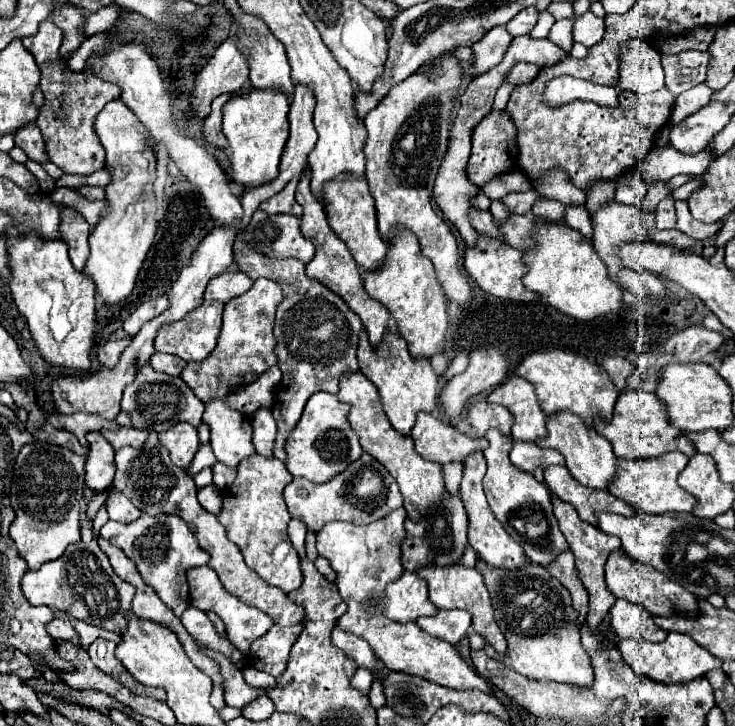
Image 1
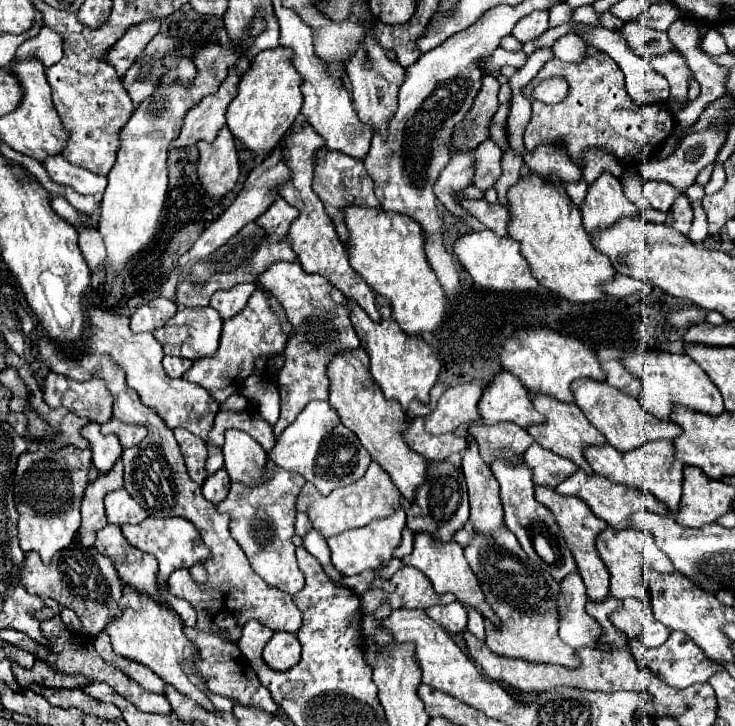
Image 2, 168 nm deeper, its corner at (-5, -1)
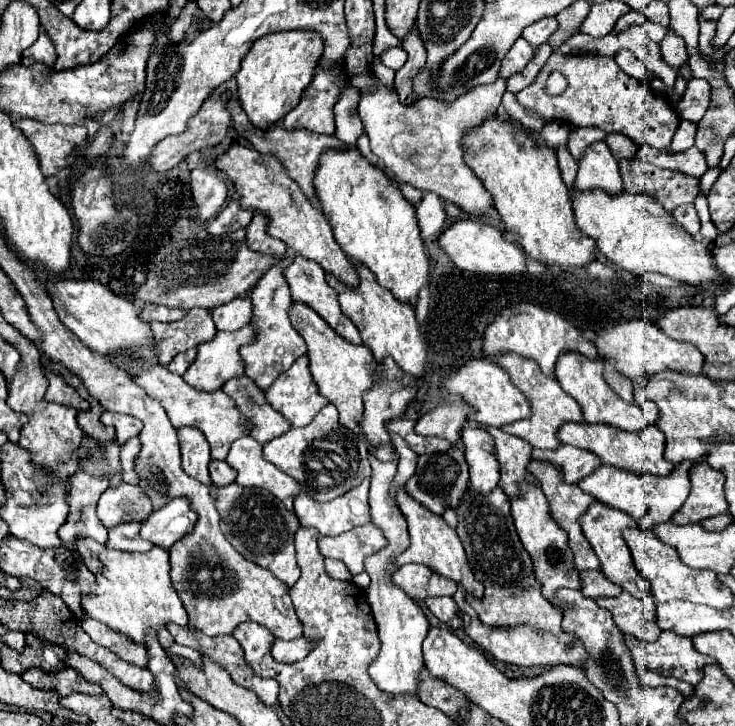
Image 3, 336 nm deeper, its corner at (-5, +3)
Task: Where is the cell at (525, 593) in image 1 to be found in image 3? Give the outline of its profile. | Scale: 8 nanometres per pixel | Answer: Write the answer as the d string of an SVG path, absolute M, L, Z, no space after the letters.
M467 488L461 498L461 506L457 506L455 512L459 518L457 534L465 546L469 564L475 572L475 578L485 586L483 598L473 598L471 594L465 596L479 620L487 626L531 624L539 630L559 634L563 614L541 596L541 584L535 580L531 558L523 550L513 526L509 496L501 488L491 490L489 494L473 494L473 490Z

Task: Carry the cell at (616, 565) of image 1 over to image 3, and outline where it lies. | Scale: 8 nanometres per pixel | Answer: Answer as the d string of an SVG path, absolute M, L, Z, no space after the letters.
M593 502L593 504L589 506L589 512L581 514L579 524L581 524L583 534L585 534L587 540L591 542L591 546L593 546L593 550L595 550L599 562L601 562L601 572L603 572L611 582L619 584L623 590L627 590L629 594L633 594L635 598L645 598L647 592L651 590L651 588L649 588L649 582L647 582L647 579L637 570L637 566L635 566L633 558L631 558L631 552L629 552L629 548L627 548L627 544L625 544L625 540L623 540L623 536L621 536L621 532L623 532L625 528L637 526L637 522L633 522L633 518L629 518L629 514L625 514L625 512L621 512L621 510L609 510L609 506L601 506L601 502Z

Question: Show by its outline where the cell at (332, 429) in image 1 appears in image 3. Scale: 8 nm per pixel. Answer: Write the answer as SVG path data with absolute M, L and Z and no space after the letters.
M327 404L305 428L291 428L287 434L263 446L263 458L295 478L303 492L317 502L329 502L359 486L371 474L367 456L367 444L359 442L351 430L339 426L337 408L333 404Z

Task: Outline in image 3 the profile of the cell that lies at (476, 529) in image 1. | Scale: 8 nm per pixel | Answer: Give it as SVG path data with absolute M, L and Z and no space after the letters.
M469 428L461 430L461 440L465 444L465 460L469 464L471 488L479 494L489 494L489 490L497 488L499 482L499 466L497 456L493 454L493 438L485 428Z

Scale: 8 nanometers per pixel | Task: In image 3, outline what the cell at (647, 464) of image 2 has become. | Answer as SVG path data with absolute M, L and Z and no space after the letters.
M565 422L557 434L561 444L573 444L577 448L589 450L601 458L603 464L611 464L625 470L635 470L639 474L655 474L655 476L667 476L675 468L675 464L667 462L663 458L665 450L665 434L653 424L645 426L645 430L639 430L637 434L627 434L623 430L613 430L613 426L605 424L589 424L589 422Z

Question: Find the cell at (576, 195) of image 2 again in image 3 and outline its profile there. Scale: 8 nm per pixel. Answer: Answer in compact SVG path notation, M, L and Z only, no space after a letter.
M559 146L557 148L557 160L559 160L559 170L561 170L561 178L565 182L565 186L571 190L575 184L575 174L577 174L577 162L575 158L569 154L567 146Z

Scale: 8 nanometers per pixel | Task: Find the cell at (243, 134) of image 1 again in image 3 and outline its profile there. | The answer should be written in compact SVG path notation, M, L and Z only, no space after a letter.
M305 30L275 32L253 42L251 50L241 62L241 70L235 76L241 108L253 126L265 130L299 104L303 90L313 80L317 58L321 58L321 36Z

